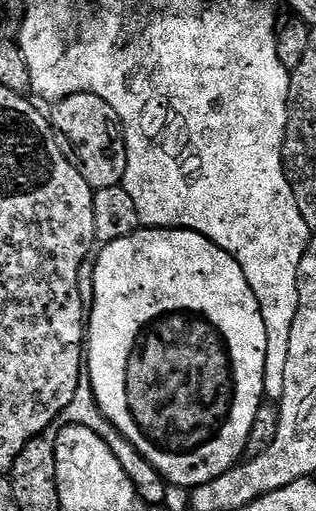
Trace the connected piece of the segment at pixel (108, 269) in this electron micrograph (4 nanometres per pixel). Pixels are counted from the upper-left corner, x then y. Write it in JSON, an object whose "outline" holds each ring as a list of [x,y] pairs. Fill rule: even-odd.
{"outline":[[[142,228],[136,230],[131,236],[123,236],[123,240],[104,243],[104,245],[100,247],[100,250],[93,262],[93,267],[95,268],[95,280],[93,281],[91,309],[87,314],[87,380],[93,386],[93,395],[96,396],[97,403],[107,416],[107,420],[111,420],[111,424],[119,431],[119,433],[121,433],[127,440],[131,440],[131,444],[135,444],[135,448],[139,448],[141,455],[163,475],[166,482],[172,484],[174,487],[186,486],[186,488],[207,484],[211,480],[223,476],[228,470],[232,470],[234,466],[242,461],[242,454],[245,445],[247,444],[247,438],[251,433],[251,424],[255,424],[255,412],[259,412],[259,408],[263,405],[263,399],[265,398],[267,328],[263,324],[263,312],[259,312],[259,300],[255,300],[255,292],[251,292],[251,284],[247,284],[247,276],[243,276],[243,268],[239,268],[239,264],[236,260],[227,252],[223,252],[223,248],[219,248],[215,245],[210,238],[203,236],[199,232],[195,232],[194,230]]]}

